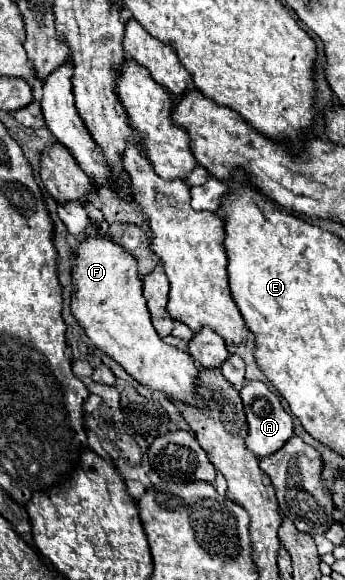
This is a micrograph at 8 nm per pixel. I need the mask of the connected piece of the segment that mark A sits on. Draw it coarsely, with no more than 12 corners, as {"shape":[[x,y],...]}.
{"shape":[[263,382],[241,388],[247,450],[261,458],[293,436],[291,416]]}

